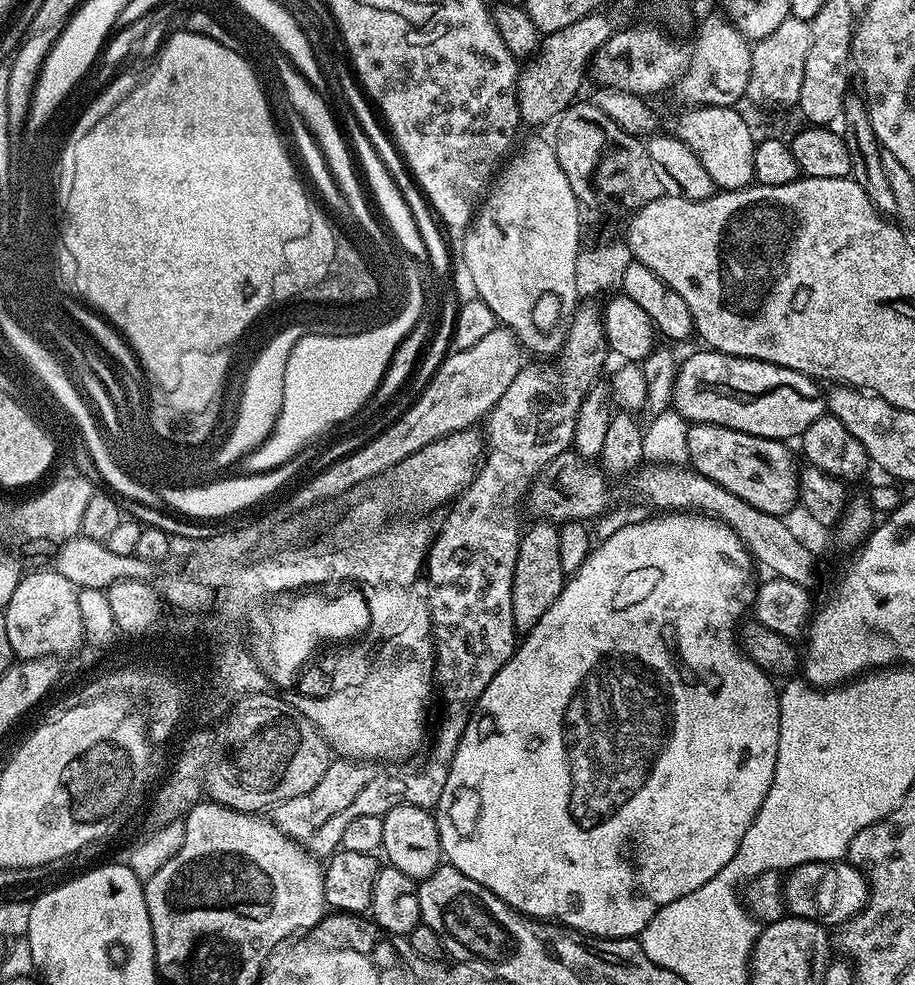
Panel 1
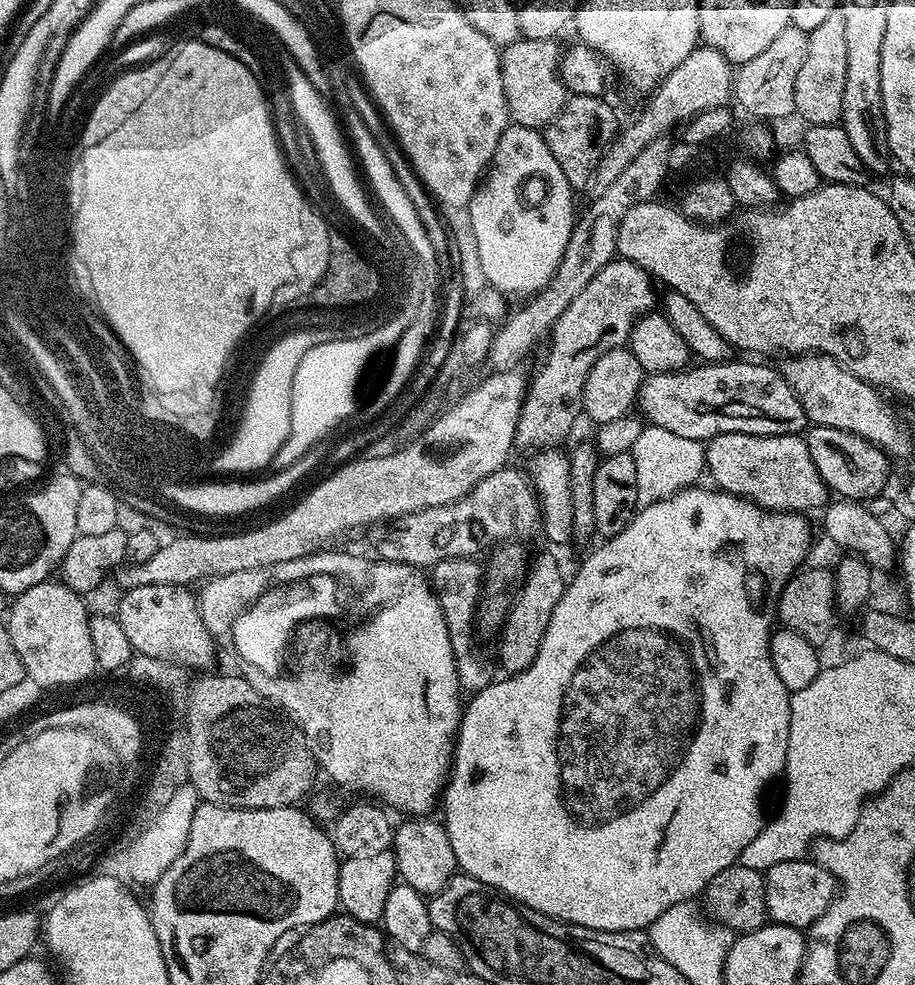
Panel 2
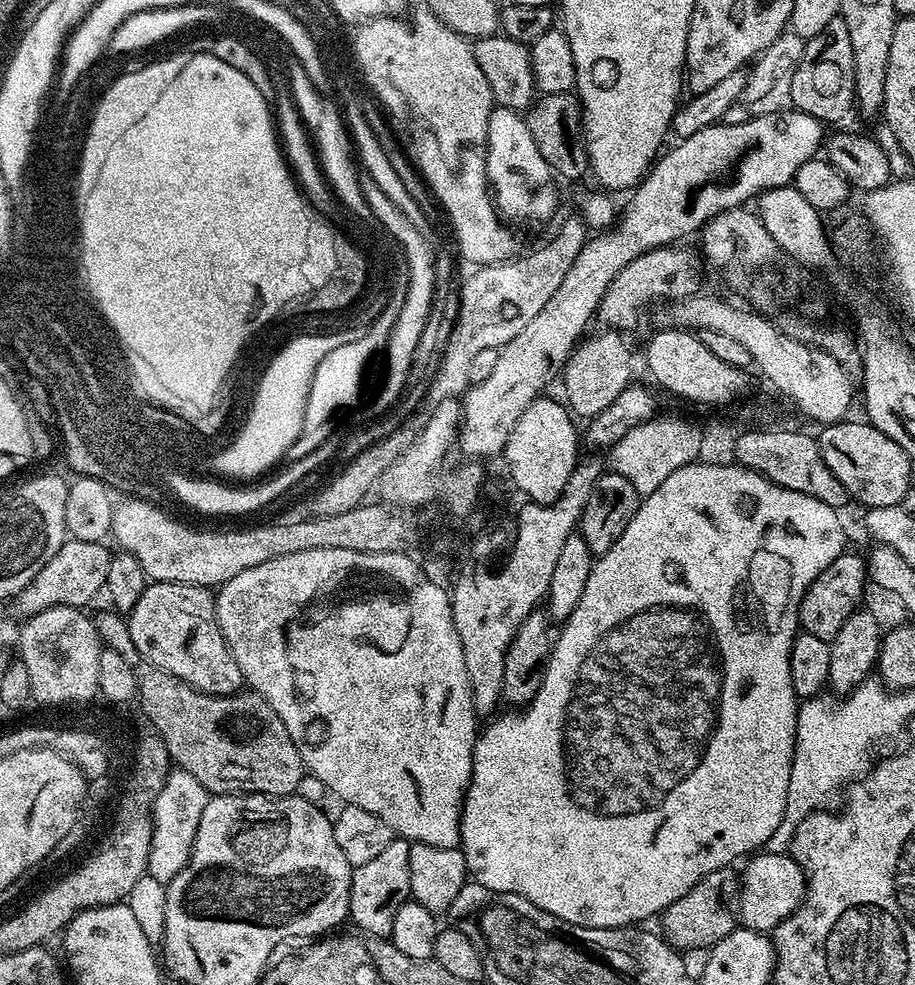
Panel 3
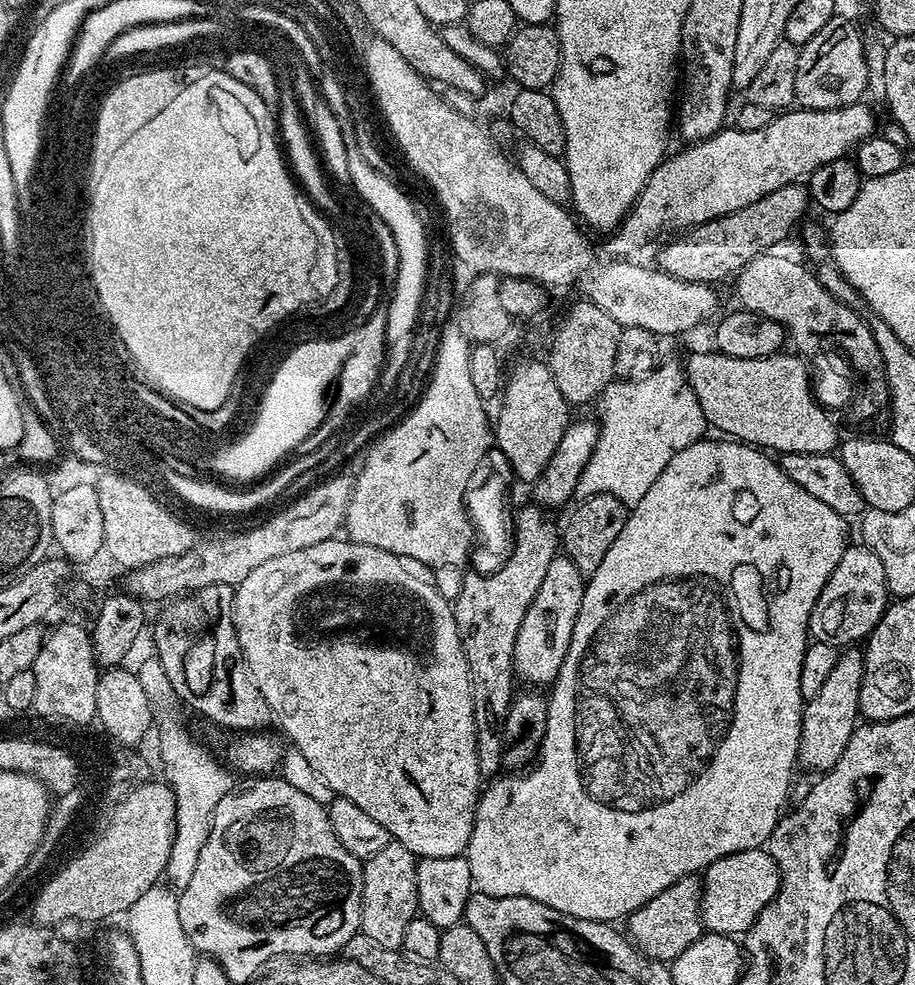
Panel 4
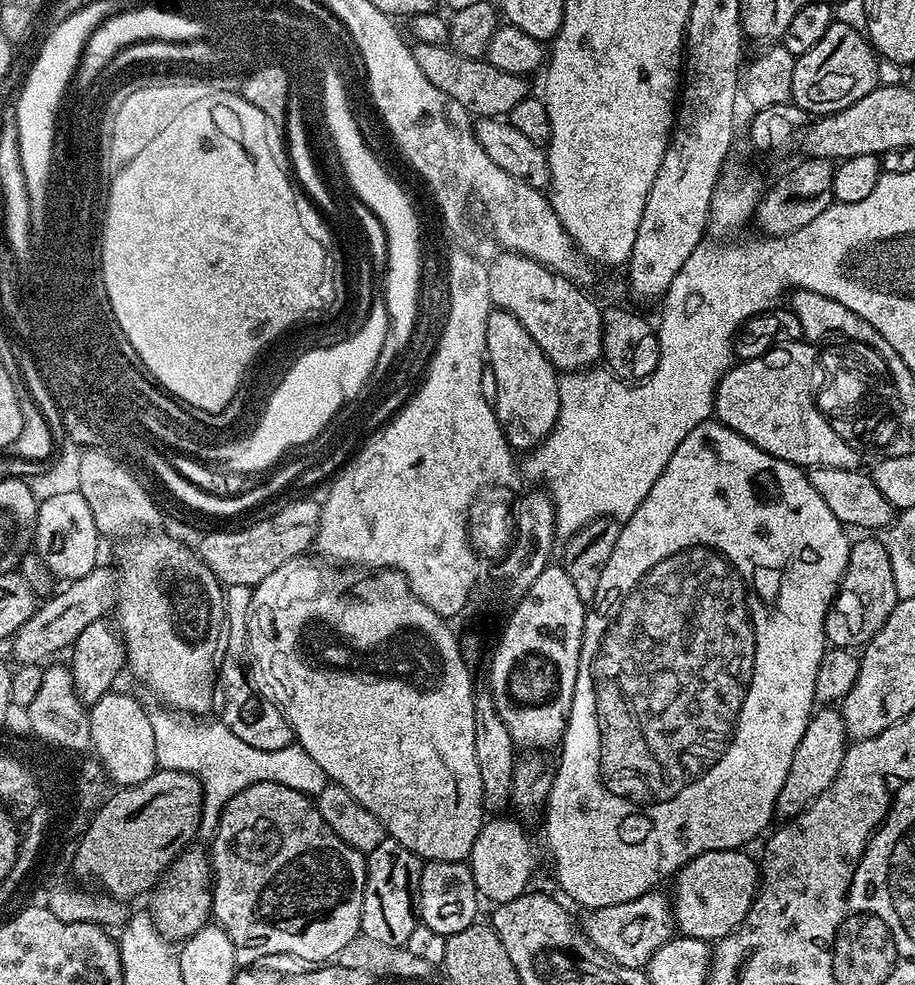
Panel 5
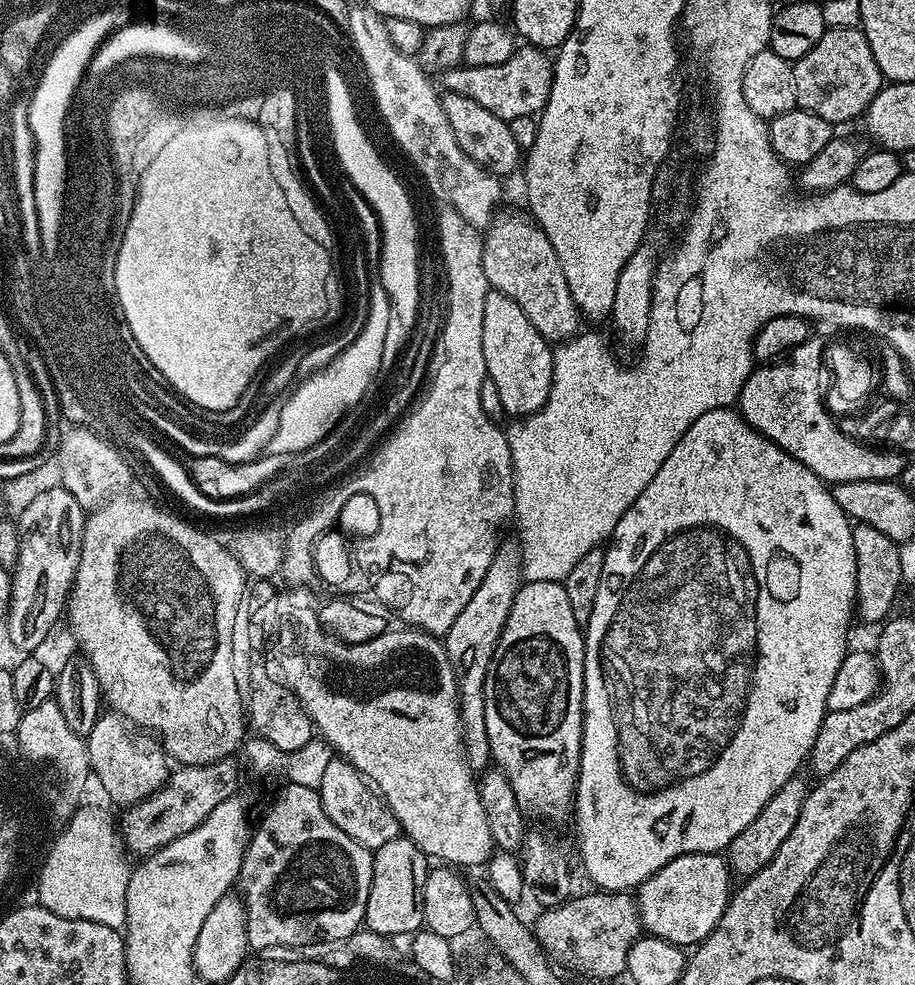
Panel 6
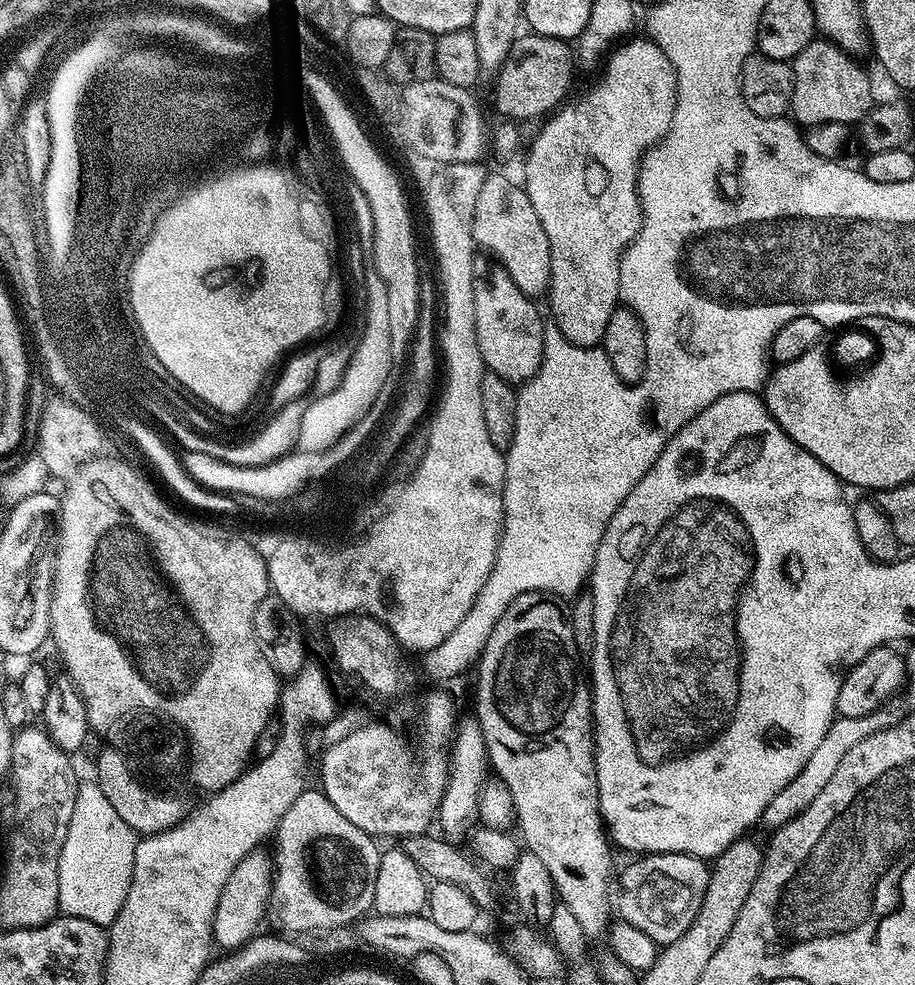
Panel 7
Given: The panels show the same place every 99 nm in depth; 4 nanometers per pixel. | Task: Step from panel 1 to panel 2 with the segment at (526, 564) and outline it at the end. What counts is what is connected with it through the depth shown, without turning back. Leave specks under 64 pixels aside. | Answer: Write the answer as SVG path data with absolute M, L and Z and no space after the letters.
M540 554L531 559L528 572L523 583L517 589L504 622L500 627L500 646L498 658L503 668L502 672L507 675L516 675L524 672L533 664L537 657L538 646L545 637L546 627L550 622L550 615L561 601L562 594L567 588L566 575L557 558L552 554Z

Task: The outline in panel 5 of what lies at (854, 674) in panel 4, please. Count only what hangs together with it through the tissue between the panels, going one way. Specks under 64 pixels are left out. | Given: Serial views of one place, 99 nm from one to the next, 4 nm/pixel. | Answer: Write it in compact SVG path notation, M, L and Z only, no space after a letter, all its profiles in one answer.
M820 706L813 711L808 720L806 734L794 750L794 762L790 762L790 774L782 782L782 790L776 799L775 815L780 818L791 818L808 809L816 796L822 794L838 778L840 767L846 751L846 733L844 719L836 706Z

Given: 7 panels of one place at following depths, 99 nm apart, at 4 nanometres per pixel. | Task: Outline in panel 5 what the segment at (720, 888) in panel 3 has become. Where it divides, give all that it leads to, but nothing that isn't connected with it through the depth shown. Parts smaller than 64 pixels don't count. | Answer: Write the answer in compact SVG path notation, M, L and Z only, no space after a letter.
M653 890L629 902L615 906L598 907L585 913L581 928L587 938L602 954L627 968L643 969L651 956L675 935L676 927L669 897Z

